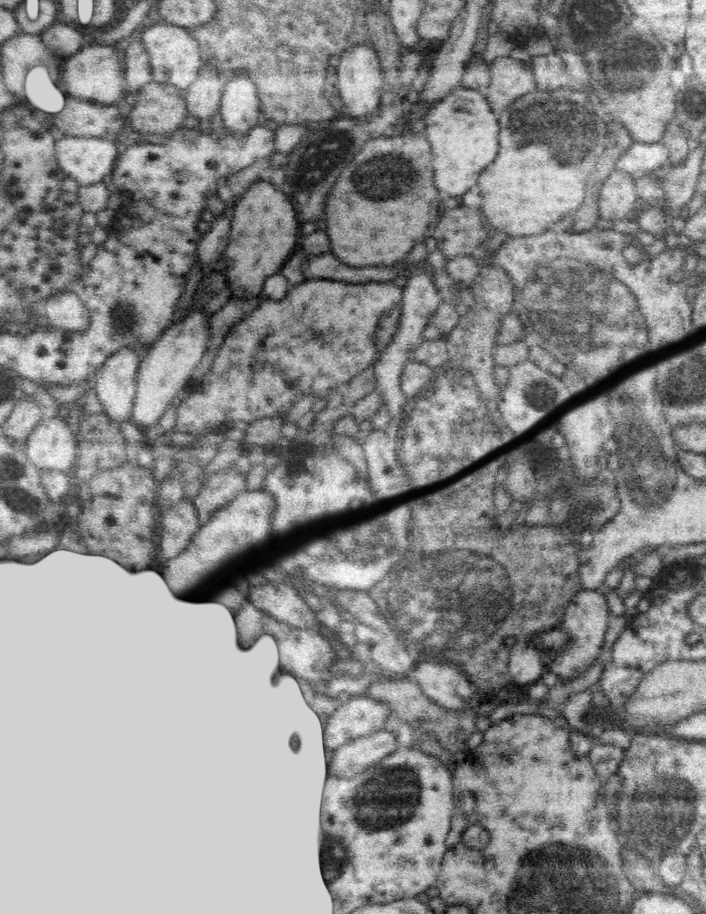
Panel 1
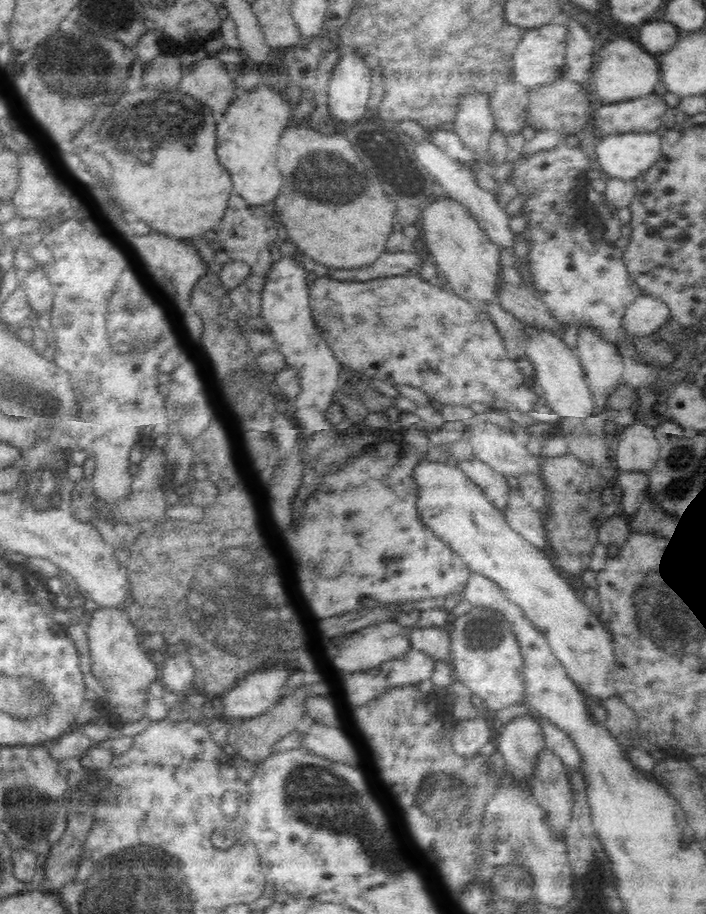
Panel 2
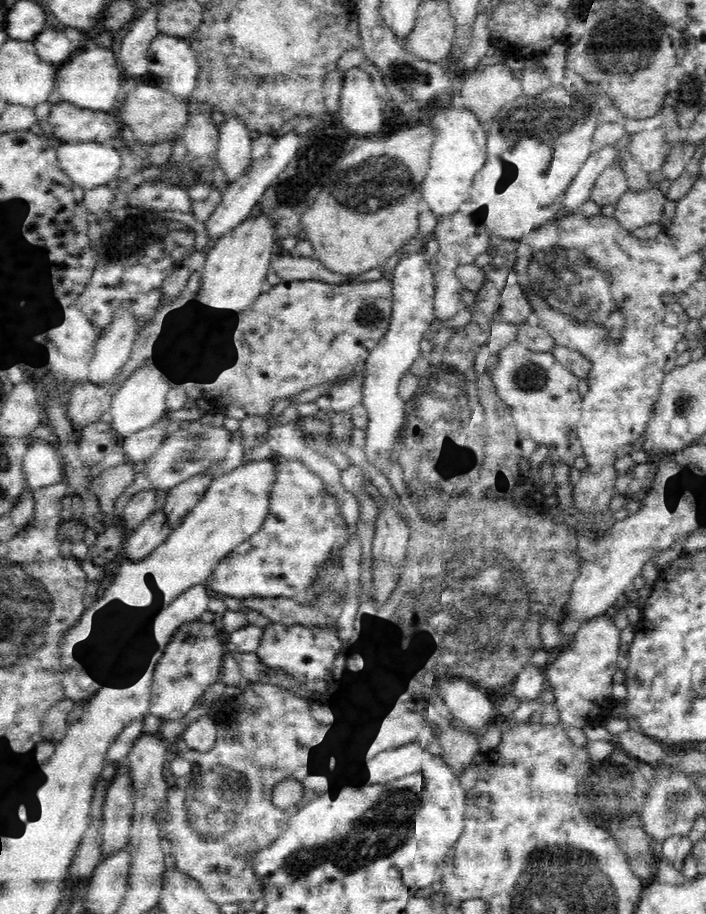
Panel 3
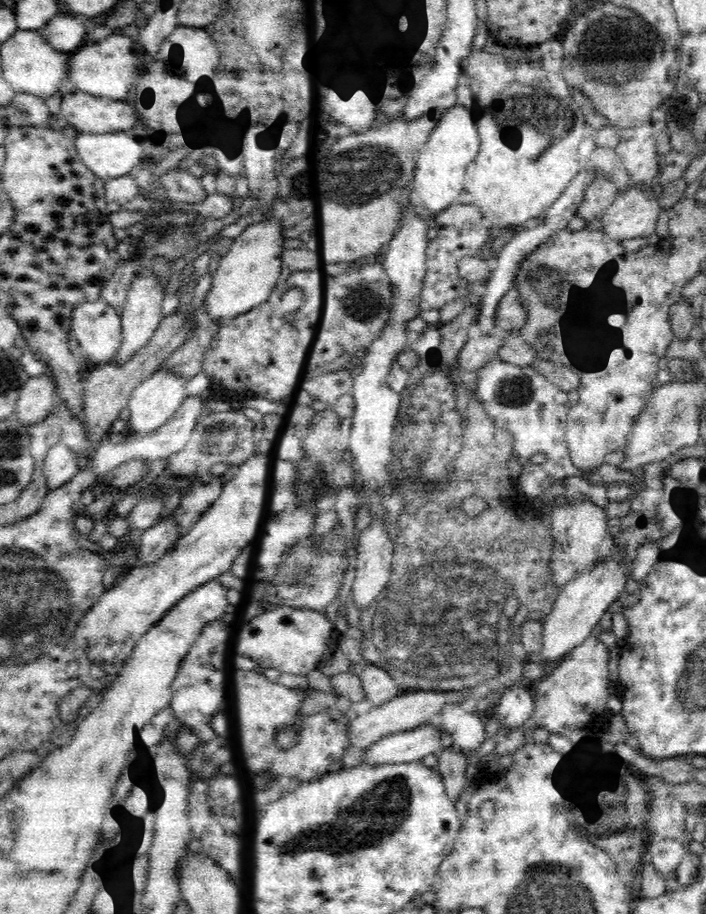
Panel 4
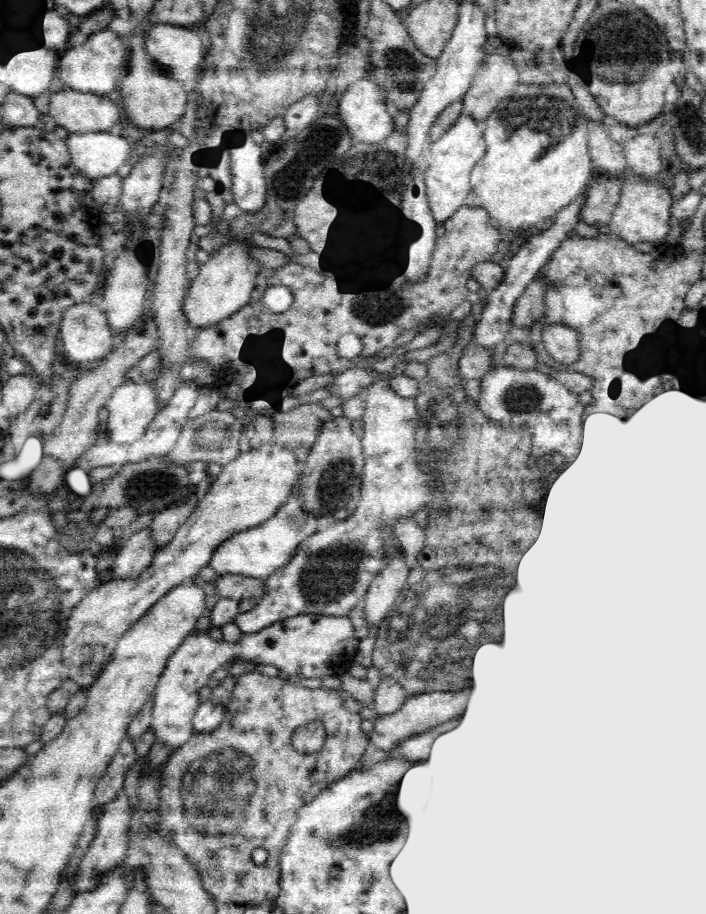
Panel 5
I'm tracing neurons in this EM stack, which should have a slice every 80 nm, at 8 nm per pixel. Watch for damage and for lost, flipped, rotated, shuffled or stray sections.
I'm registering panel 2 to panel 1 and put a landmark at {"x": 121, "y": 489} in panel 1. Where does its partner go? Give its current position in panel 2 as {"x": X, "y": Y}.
{"x": 570, "y": 476}

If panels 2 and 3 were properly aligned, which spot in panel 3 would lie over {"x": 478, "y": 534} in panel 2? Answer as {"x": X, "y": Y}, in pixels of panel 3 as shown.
{"x": 200, "y": 539}

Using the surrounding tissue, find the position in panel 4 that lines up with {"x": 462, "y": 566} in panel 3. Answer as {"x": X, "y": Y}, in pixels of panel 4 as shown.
{"x": 446, "y": 576}

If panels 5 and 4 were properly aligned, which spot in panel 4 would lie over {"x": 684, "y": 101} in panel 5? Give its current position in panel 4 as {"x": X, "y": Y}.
{"x": 678, "y": 100}

